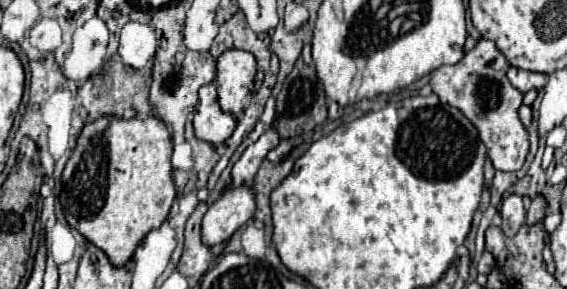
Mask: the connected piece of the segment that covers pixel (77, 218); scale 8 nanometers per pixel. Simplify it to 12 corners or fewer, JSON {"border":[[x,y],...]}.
{"border":[[101,116],[63,170],[67,222],[125,266],[177,196],[163,120]]}

